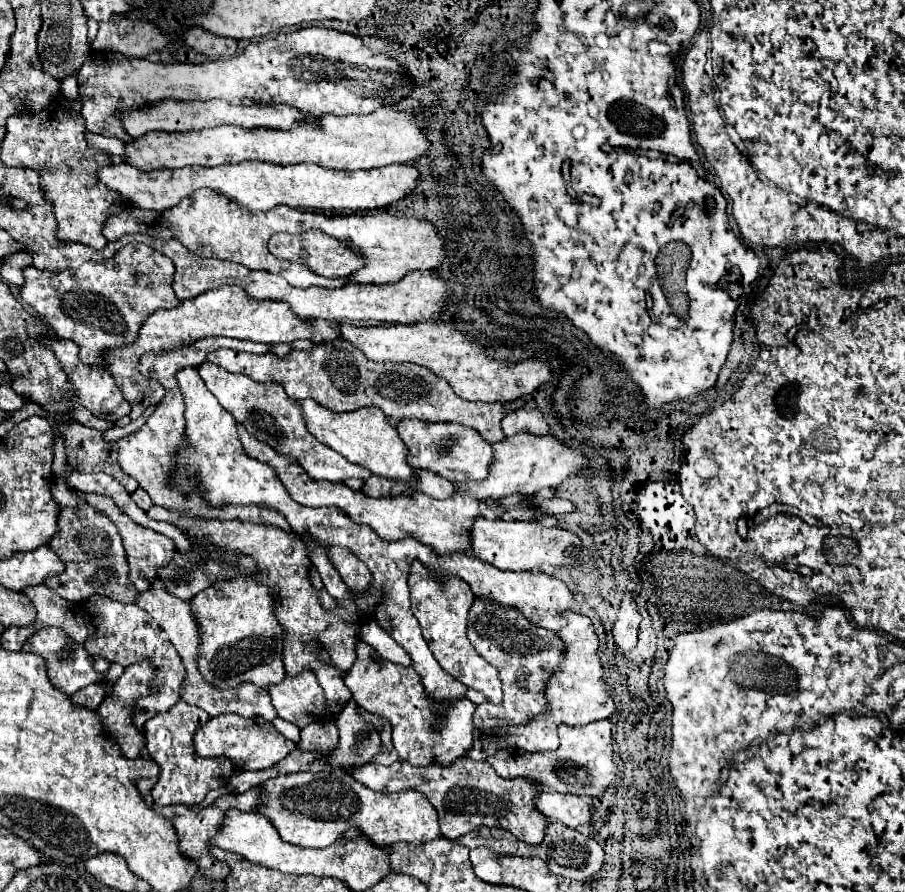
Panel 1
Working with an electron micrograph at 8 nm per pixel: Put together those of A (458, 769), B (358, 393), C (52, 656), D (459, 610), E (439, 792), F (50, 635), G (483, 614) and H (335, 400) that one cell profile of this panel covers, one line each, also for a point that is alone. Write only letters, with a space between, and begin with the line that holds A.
A E
B H
C F
D
G

